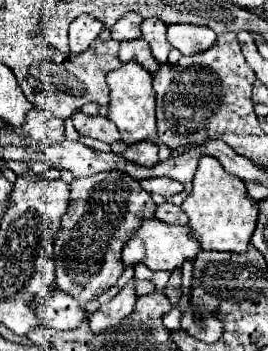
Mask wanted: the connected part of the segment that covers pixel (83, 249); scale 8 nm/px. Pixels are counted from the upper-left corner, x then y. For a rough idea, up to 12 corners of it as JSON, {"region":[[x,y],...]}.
{"region":[[119,171],[73,179],[55,237],[61,291],[117,283],[121,249],[157,205]]}

